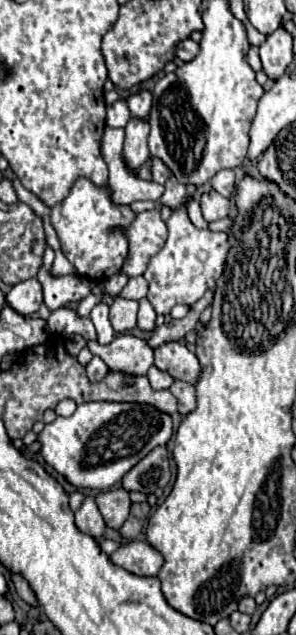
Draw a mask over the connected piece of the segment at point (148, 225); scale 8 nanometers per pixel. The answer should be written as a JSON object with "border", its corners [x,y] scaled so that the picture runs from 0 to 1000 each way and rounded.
{"border":[[[537,329],[483,332],[476,342],[463,342],[429,361],[429,373],[436,398],[409,424],[436,436],[463,436],[483,433],[497,411],[551,389],[551,380],[564,376],[564,361],[537,339]]]}

